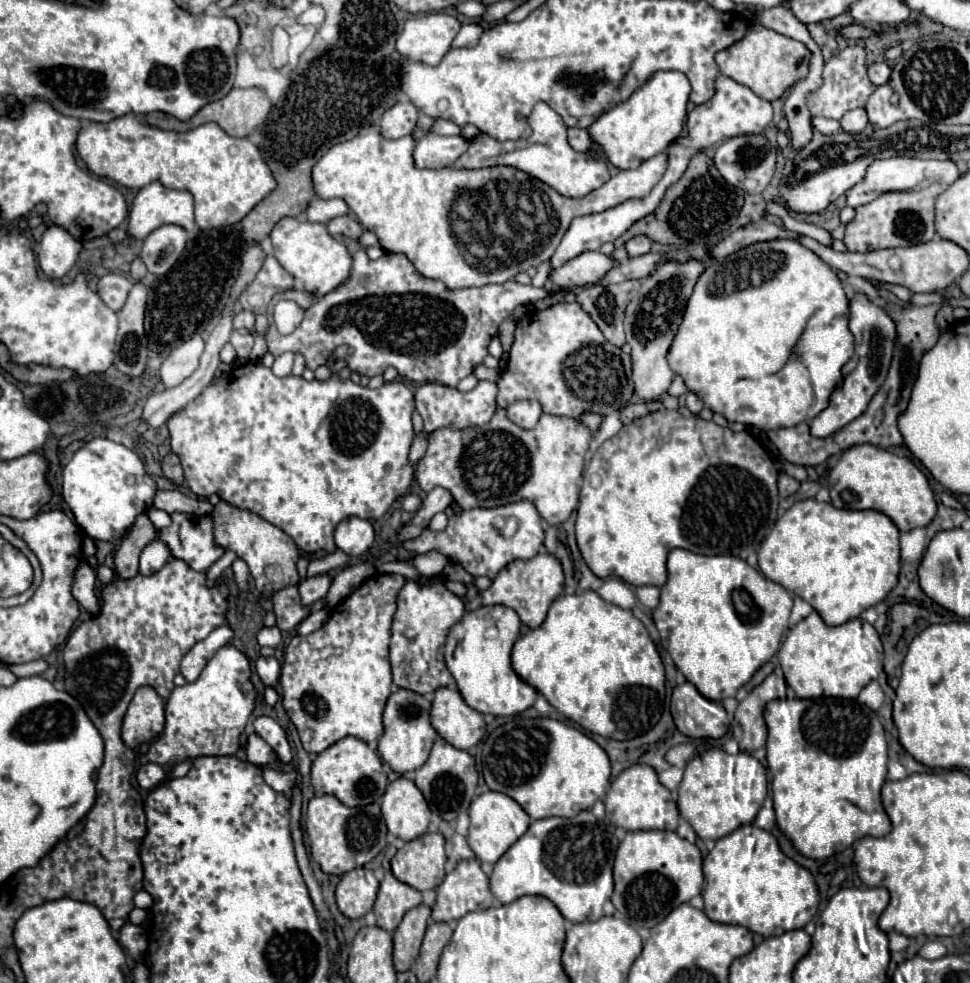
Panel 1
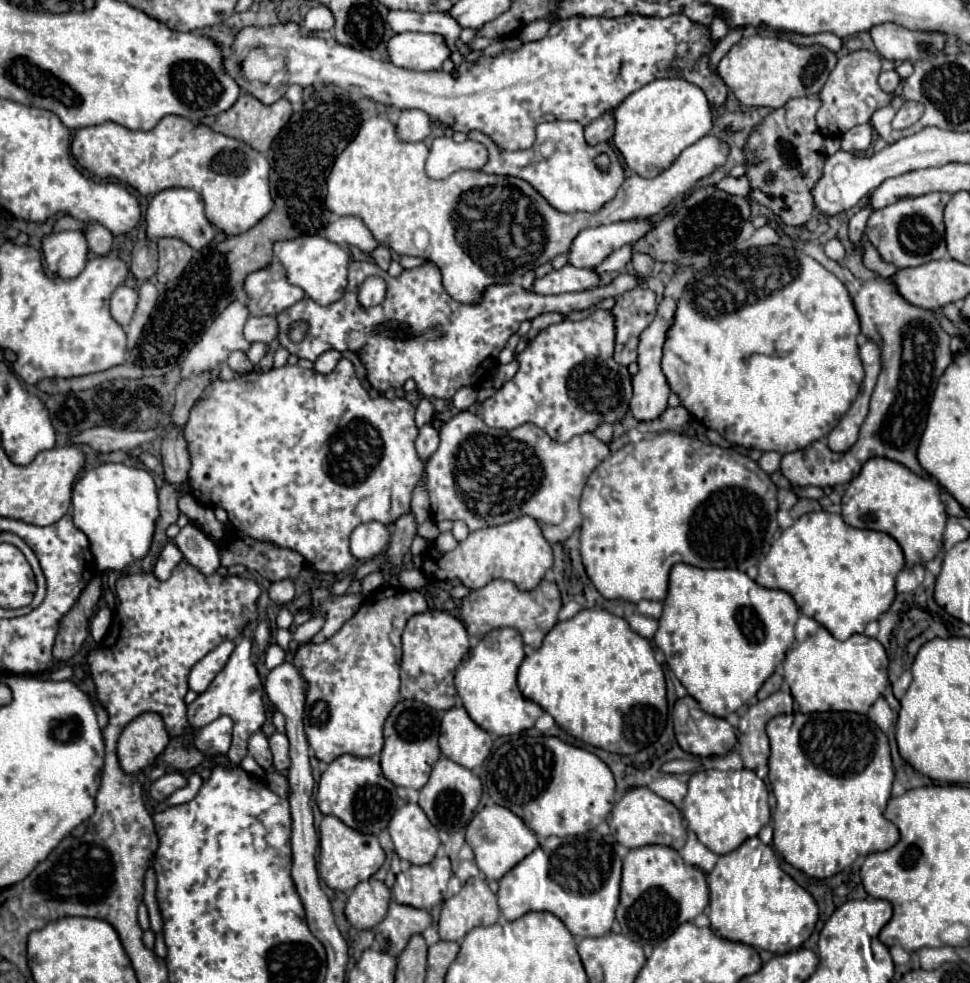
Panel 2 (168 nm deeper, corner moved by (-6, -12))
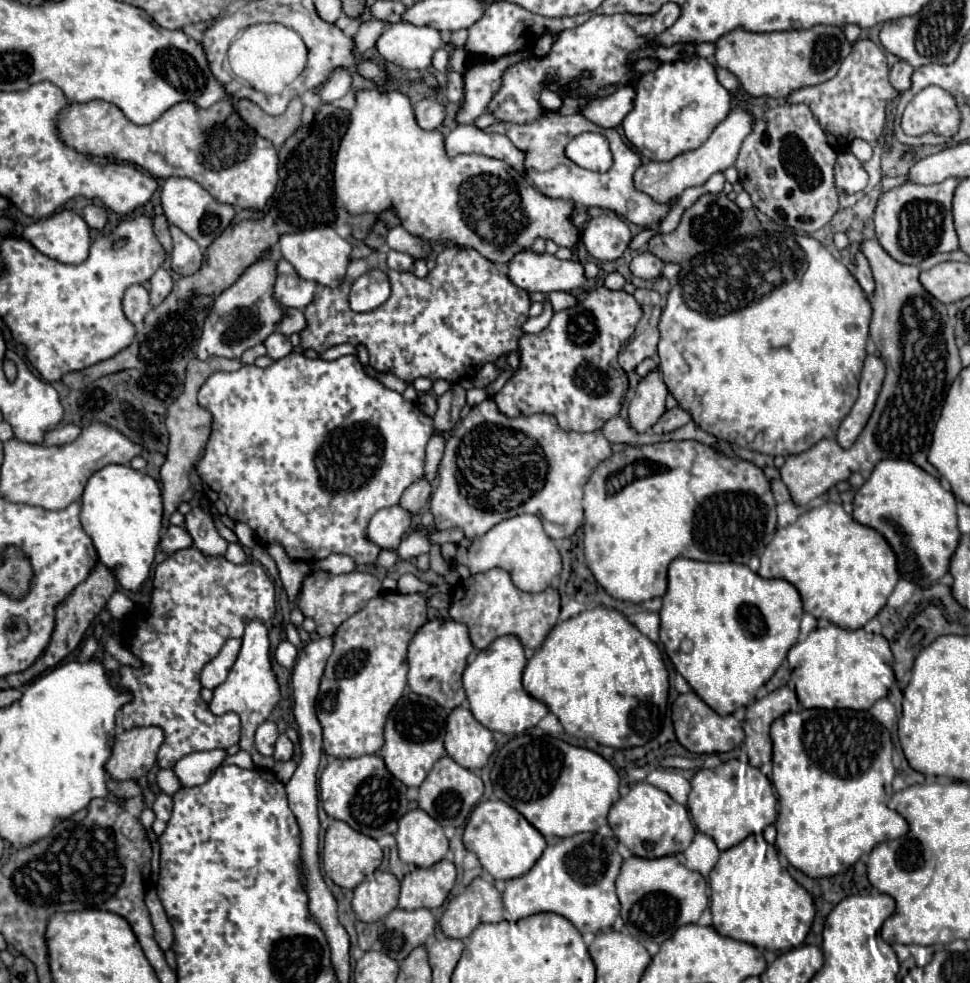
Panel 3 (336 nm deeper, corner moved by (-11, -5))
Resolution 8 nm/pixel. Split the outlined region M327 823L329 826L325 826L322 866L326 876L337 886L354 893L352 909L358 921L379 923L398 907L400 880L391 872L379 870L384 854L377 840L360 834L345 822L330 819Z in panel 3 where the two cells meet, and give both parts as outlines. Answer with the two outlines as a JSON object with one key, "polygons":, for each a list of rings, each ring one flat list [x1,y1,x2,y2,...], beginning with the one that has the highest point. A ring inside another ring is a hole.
{"polygons":[[[330,819,327,823,329,826,325,826,322,868,334,884,353,892,364,878,379,869,380,864,384,861,383,850,377,840,360,834,345,822]],[[375,870,353,891,352,909,358,921,379,923,398,907,400,880,391,872]]]}

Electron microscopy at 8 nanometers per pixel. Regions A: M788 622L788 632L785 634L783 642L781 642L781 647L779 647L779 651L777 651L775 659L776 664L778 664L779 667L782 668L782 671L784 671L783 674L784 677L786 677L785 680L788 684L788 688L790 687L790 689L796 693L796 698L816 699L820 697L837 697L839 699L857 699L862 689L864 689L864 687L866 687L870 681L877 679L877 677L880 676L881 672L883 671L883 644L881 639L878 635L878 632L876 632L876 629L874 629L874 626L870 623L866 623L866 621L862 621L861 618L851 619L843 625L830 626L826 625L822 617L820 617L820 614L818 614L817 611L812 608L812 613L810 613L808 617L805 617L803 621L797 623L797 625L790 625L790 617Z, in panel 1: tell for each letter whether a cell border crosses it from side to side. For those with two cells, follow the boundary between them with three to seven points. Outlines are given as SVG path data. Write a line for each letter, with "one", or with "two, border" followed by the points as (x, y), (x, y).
A: one

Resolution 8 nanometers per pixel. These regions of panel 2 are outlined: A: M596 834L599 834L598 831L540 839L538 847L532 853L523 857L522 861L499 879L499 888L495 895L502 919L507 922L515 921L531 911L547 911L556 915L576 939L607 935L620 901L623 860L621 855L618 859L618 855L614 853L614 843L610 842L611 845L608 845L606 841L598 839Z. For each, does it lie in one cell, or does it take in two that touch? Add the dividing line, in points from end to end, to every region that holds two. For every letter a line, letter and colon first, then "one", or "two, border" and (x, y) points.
A: one

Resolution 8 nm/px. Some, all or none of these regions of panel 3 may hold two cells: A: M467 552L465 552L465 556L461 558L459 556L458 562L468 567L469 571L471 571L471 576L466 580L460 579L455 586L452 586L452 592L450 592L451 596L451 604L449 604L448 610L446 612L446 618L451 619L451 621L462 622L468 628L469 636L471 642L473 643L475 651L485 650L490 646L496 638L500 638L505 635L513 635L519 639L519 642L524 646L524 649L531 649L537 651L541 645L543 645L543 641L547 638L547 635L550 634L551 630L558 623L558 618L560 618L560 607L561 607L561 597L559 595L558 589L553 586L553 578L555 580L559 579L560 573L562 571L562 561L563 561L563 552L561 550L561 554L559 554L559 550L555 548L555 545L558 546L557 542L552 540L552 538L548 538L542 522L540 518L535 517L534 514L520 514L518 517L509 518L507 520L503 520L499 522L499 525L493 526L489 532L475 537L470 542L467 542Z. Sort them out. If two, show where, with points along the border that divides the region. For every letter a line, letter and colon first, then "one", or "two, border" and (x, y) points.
A: two, border (471, 575), (498, 567), (504, 569), (523, 591), (538, 592), (552, 586)

